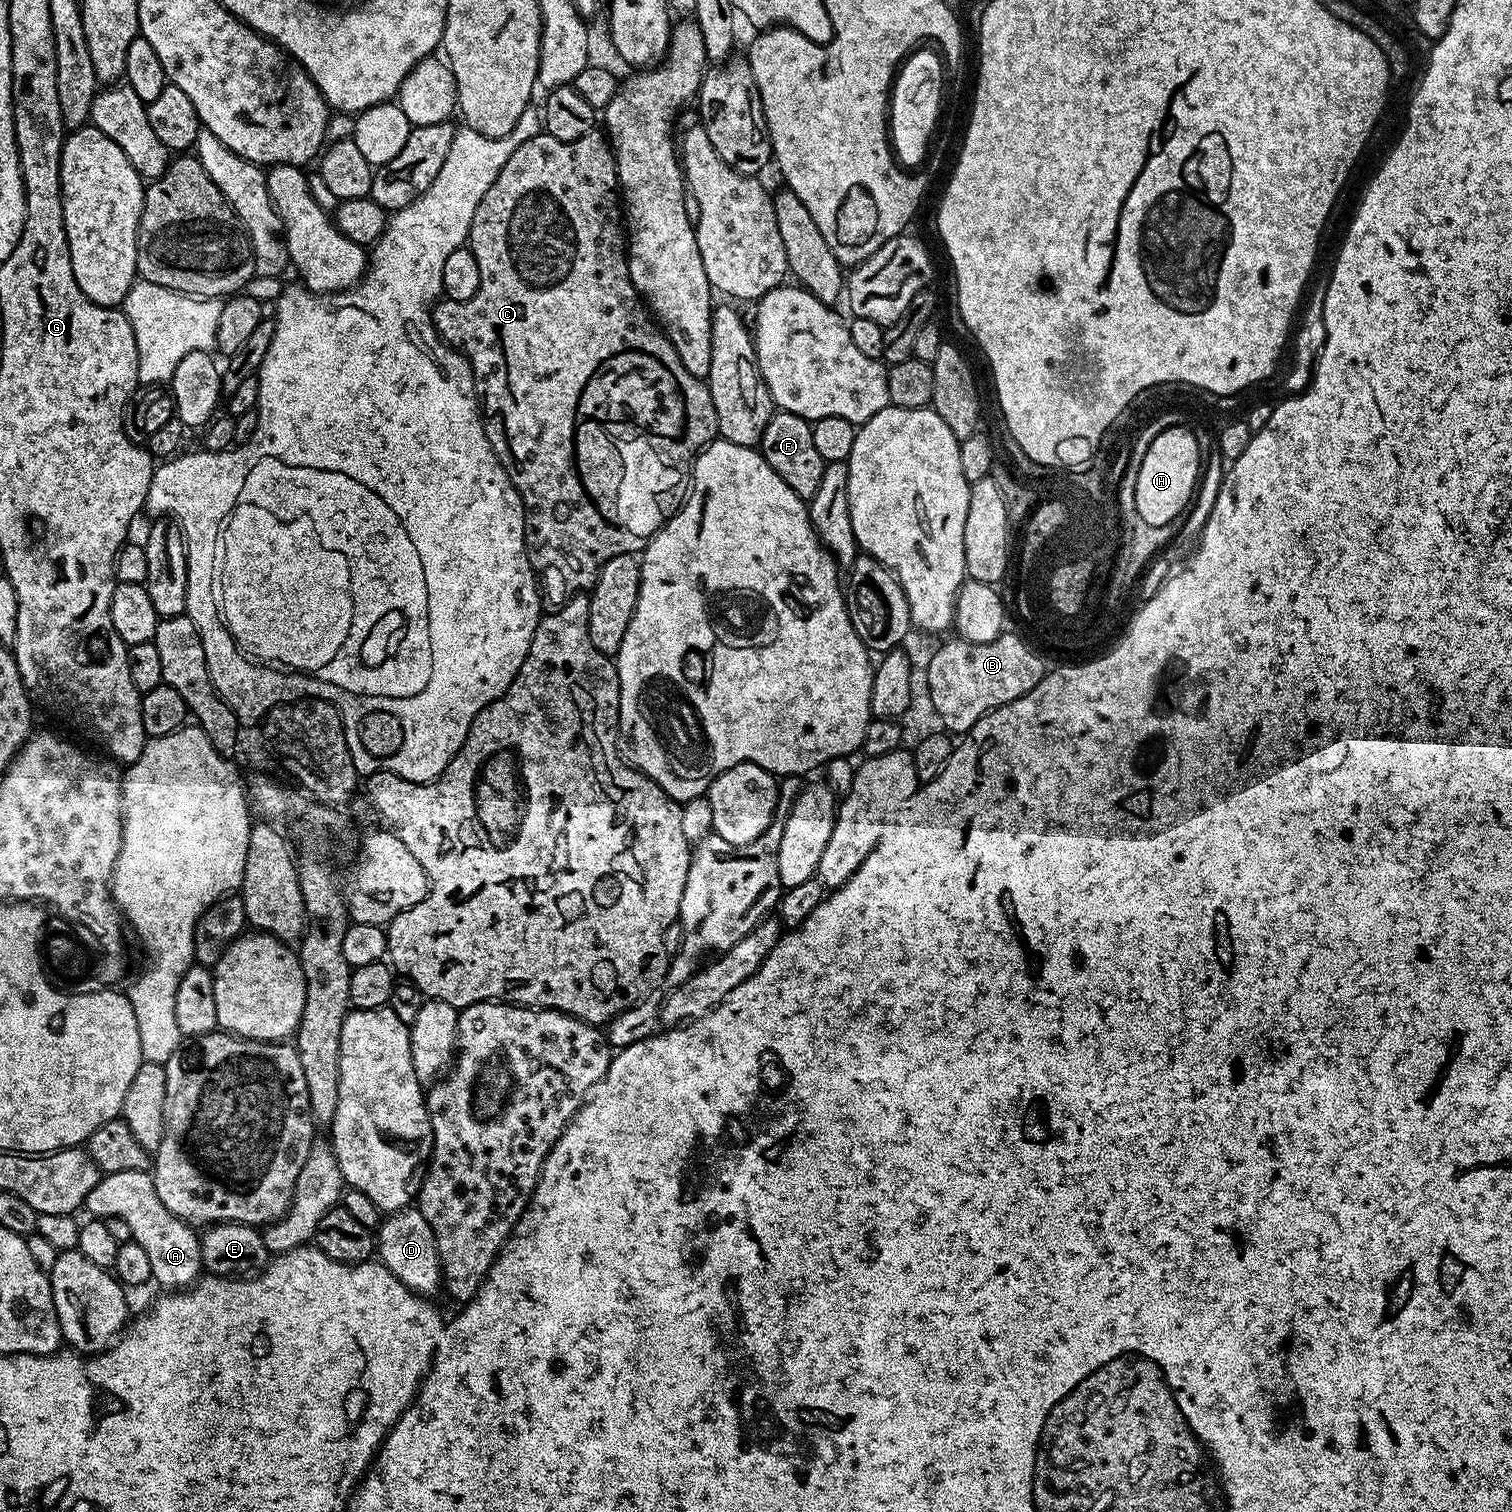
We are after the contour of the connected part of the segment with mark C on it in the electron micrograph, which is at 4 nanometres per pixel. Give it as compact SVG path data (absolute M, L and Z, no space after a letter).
M593 130L570 142L541 134L519 144L498 174L494 186L482 194L482 202L478 202L478 210L474 210L474 222L468 231L466 244L474 258L478 258L478 290L469 300L441 299L431 309L432 325L445 344L468 358L472 376L476 379L476 391L482 401L488 441L526 509L524 541L528 557L533 568L542 573L543 595L555 602L563 602L570 596L591 589L600 574L600 567L607 560L632 552L640 540L644 542L656 535L666 519L666 512L660 509L660 499L671 490L672 480L678 479L680 472L687 473L700 451L717 439L714 402L707 383L682 366L678 350L674 350L668 335L650 315L630 278L626 228L622 223L622 200L618 195L616 179L616 153L603 131Z

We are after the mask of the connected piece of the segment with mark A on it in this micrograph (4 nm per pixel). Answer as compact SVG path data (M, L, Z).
M122 1170L121 1172L109 1172L101 1175L100 1181L90 1190L90 1194L84 1200L84 1208L87 1215L92 1218L122 1218L122 1222L130 1225L132 1239L138 1242L138 1246L146 1249L150 1258L150 1270L152 1280L160 1283L164 1290L183 1290L196 1283L202 1272L200 1262L200 1236L193 1225L187 1224L182 1218L170 1214L166 1206L162 1206L162 1198L158 1198L158 1190L154 1186L151 1175L147 1171Z

